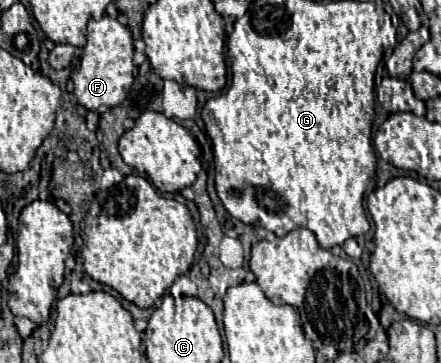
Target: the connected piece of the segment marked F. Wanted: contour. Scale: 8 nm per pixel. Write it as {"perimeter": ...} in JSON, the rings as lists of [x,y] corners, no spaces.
{"perimeter":[[[103,16],[101,20],[91,20],[87,24],[87,44],[81,52],[81,64],[71,76],[77,102],[95,112],[121,104],[133,84],[133,68],[133,40],[129,28],[109,16]]]}

